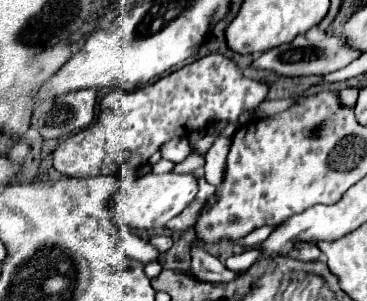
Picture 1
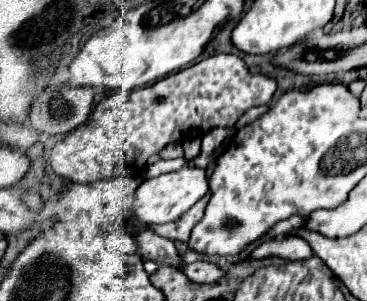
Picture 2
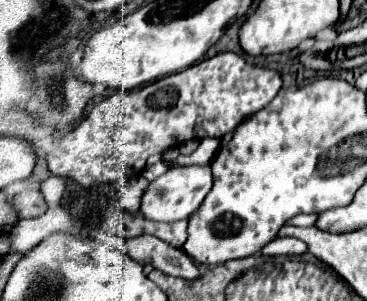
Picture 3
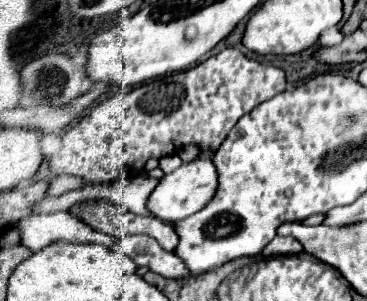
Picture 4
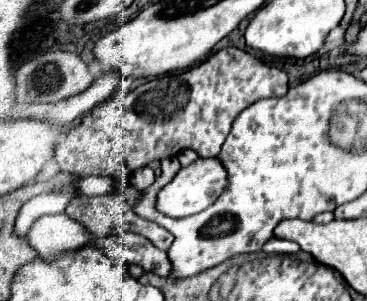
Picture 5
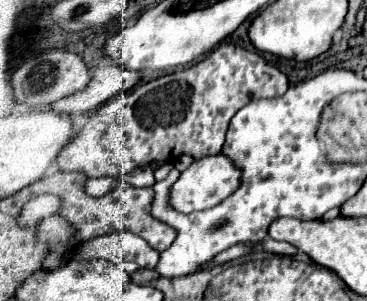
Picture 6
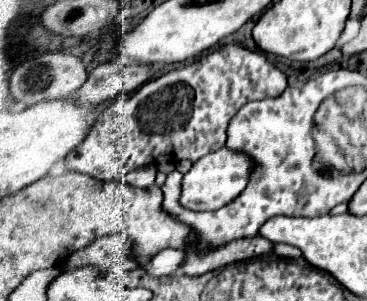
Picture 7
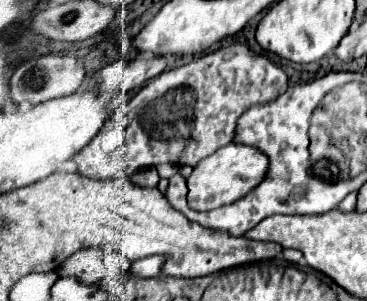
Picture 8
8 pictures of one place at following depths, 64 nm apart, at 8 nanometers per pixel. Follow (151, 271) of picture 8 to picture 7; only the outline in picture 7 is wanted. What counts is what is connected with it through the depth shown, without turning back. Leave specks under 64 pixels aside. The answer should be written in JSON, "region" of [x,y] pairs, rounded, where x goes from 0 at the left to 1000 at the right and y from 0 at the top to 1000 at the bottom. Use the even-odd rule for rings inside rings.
{"region":[[[441,831],[425,850],[414,850],[387,897],[398,897],[409,917],[463,917],[490,897],[490,877],[507,850],[507,831]]]}

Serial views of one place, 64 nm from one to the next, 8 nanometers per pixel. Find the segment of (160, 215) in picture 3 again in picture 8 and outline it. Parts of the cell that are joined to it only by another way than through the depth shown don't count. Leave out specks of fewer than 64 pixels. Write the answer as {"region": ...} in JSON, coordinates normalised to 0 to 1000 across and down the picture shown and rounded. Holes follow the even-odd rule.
{"region":[[[621,478],[599,498],[589,498],[578,518],[567,518],[556,538],[545,538],[523,585],[512,591],[512,678],[523,698],[578,698],[610,678],[632,678],[638,664],[654,664],[687,625],[698,625],[730,578],[730,518],[708,498],[670,485],[670,478]]]}

